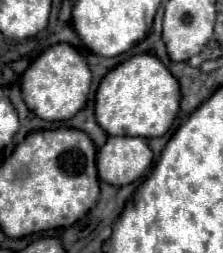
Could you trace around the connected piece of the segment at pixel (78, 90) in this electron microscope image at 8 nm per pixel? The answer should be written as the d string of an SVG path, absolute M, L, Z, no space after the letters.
M66 43L52 45L46 49L22 75L22 97L28 109L44 121L66 121L72 119L84 105L90 91L92 73L82 55Z

